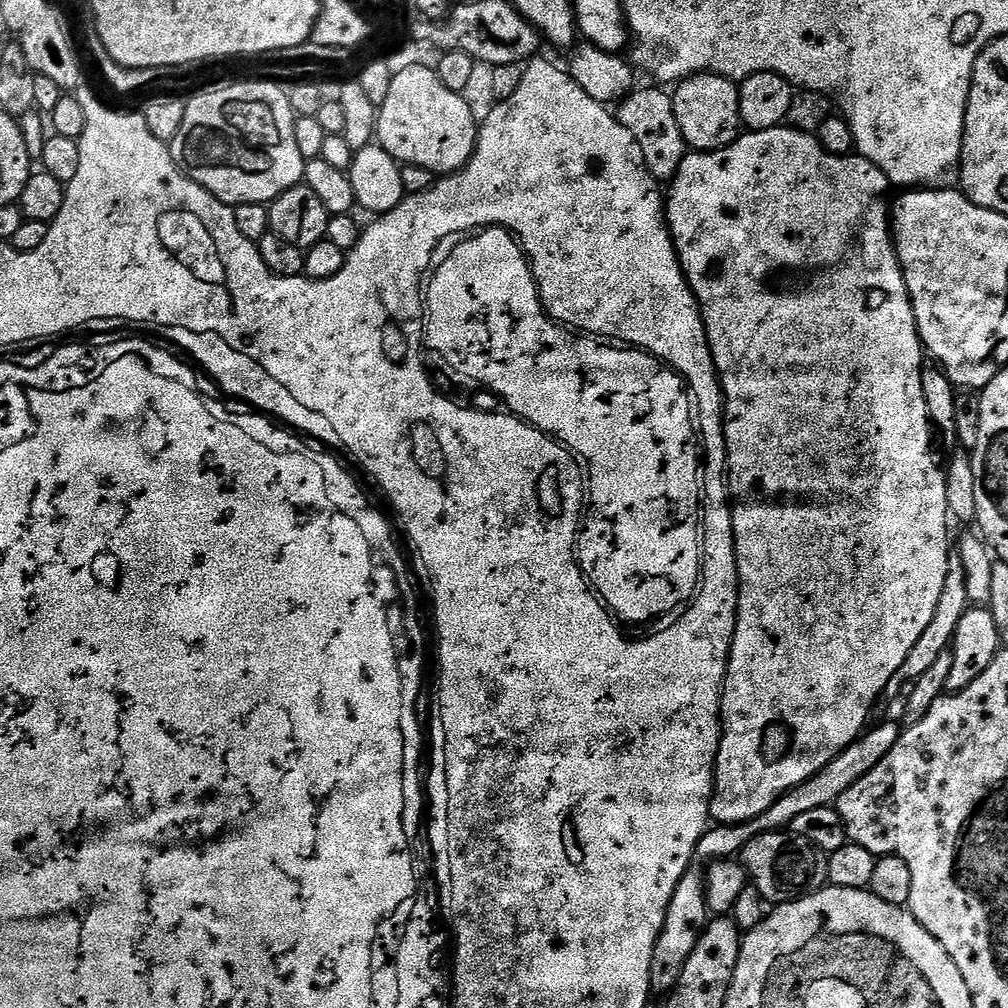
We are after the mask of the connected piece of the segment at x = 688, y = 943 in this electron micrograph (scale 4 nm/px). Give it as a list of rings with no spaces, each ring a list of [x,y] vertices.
[[[709,828],[699,839],[695,854],[692,855],[691,865],[669,895],[667,899],[669,902],[663,909],[666,921],[663,922],[662,930],[657,933],[651,954],[650,978],[653,993],[666,994],[677,984],[678,978],[681,977],[682,966],[697,945],[698,938],[707,924],[710,916],[704,892],[704,873],[707,866],[716,860],[737,855],[741,848],[743,848],[742,831],[738,828]]]

